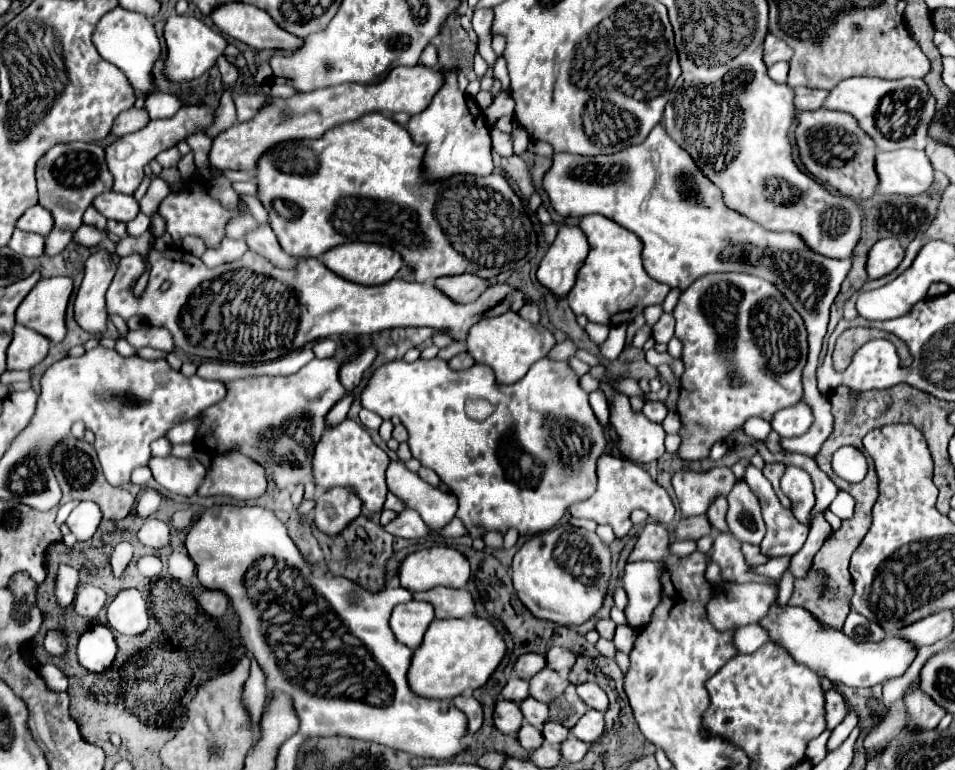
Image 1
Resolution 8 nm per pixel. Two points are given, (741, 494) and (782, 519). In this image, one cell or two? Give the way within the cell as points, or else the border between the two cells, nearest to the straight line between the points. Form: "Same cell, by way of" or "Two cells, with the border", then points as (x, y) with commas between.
Two cells, with the border (744, 479), (759, 499), (766, 524), (766, 534), (760, 545)

